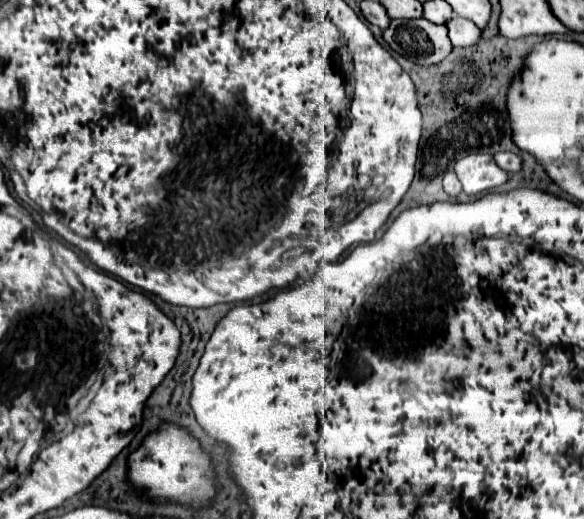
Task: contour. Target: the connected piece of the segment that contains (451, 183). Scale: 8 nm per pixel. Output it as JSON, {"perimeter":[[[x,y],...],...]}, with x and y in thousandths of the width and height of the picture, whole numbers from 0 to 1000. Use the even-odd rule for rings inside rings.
{"perimeter":[[[767,331],[767,335],[760,339],[760,370],[764,370],[771,382],[784,382],[784,378],[788,378],[788,366],[791,366],[791,358],[788,358],[781,335],[777,335],[777,331]]]}

